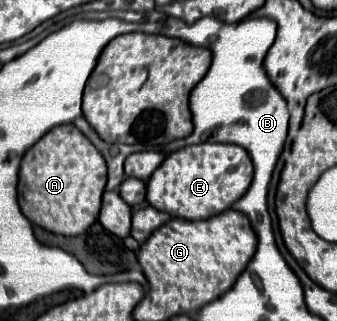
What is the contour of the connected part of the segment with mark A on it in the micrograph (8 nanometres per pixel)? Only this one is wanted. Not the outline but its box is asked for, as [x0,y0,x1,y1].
[18,123,106,235]

